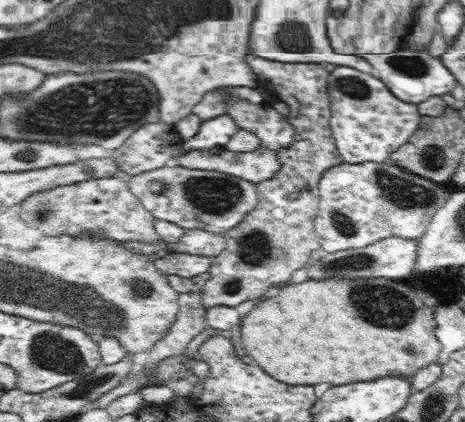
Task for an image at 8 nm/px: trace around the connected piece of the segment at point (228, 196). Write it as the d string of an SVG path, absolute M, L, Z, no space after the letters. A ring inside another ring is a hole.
M175 162L132 175L129 189L157 221L167 221L184 230L199 229L218 235L235 229L258 205L255 183L216 170L189 169Z

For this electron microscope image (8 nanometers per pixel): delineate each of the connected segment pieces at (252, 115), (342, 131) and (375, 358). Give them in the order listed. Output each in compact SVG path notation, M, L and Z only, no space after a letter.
M236 100L227 109L239 128L248 130L260 139L260 146L272 150L288 148L294 142L296 129L288 118L282 119L280 113L264 104L250 104L248 101Z
M337 66L329 72L326 91L332 110L331 136L344 163L388 162L389 156L407 143L421 124L422 115L417 104L396 97L375 74Z
M333 276L327 279L307 279L307 281L299 284L290 284L280 288L276 296L272 298L264 298L256 308L252 308L241 318L240 324L240 341L245 348L245 354L254 358L263 371L266 371L272 378L277 381L288 383L290 386L304 386L322 384L331 384L331 386L342 386L353 382L362 382L365 379L375 379L387 375L405 375L410 378L411 374L420 370L428 363L436 363L438 354L442 346L437 341L433 329L435 327L434 315L432 307L424 304L416 292L402 284L402 282L394 282L394 279L385 278L342 278L342 276Z

